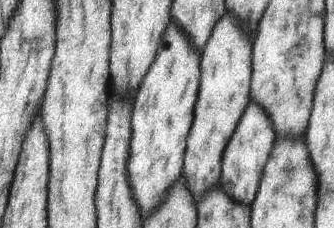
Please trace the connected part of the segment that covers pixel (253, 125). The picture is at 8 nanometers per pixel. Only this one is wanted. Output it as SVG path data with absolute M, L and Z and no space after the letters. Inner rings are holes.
M254 101L246 108L233 139L230 140L223 157L220 187L238 203L251 205L257 198L266 164L277 142L277 133L273 128L268 112Z

